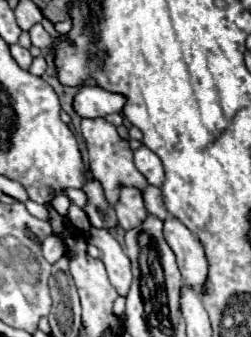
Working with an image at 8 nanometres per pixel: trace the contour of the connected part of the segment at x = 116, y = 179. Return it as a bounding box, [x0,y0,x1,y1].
[82,119,148,203]

